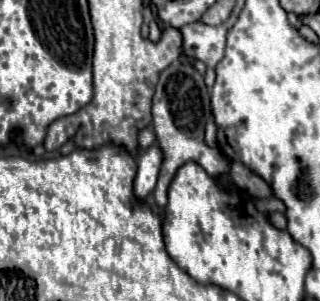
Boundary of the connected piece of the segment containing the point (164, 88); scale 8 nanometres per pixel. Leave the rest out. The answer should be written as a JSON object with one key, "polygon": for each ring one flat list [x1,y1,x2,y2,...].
{"polygon":[[176,61,168,69,164,69,160,73,160,81,156,85,156,95,152,103,152,125,154,125,158,145,164,151,164,163,154,189,154,201,160,209,166,207,168,187,176,171,188,161,198,163,210,177,216,177,230,169,230,163,222,155,222,151,218,147,210,149,204,143,204,125,208,123,208,119,210,119,210,95,204,77,196,71,196,67,192,63]]}

